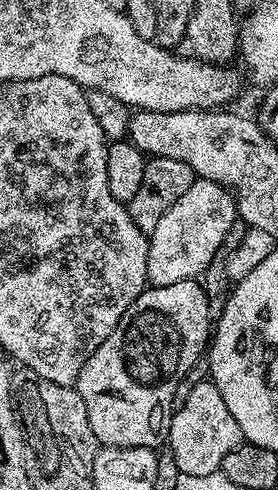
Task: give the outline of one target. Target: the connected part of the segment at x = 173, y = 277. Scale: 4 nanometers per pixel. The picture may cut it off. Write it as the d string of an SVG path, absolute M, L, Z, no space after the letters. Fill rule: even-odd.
M194 179L191 190L163 214L159 226L148 233L147 281L152 287L171 286L175 282L197 280L200 272L209 268L217 256L221 243L229 236L233 223L238 223L237 201L222 184Z

